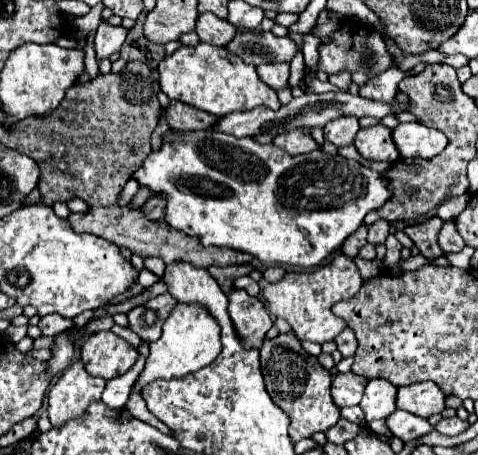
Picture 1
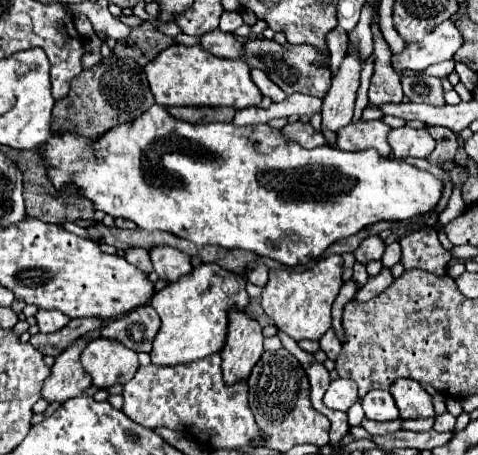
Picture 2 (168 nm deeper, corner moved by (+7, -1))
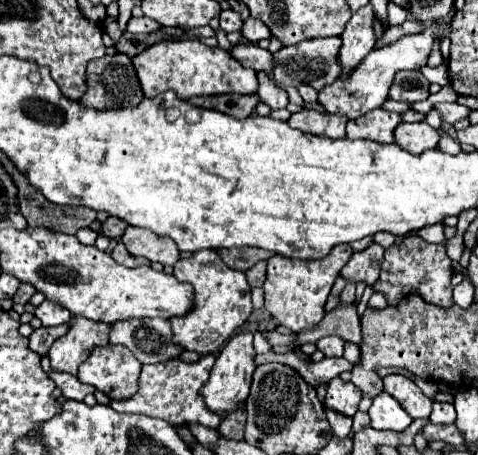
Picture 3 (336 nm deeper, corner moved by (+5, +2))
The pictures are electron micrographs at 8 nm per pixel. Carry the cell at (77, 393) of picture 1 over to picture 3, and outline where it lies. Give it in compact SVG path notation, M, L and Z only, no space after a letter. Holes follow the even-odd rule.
M81 316L71 320L69 332L61 336L49 350L51 370L77 376L79 366L87 360L91 348L109 344L109 328L109 324L87 320Z

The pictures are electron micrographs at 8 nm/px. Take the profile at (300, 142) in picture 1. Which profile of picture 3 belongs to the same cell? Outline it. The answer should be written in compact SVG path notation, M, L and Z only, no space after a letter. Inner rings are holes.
M303 108L301 112L293 114L289 120L291 128L297 128L307 134L317 134L317 136L327 136L327 138L345 138L345 116L337 114L321 114L317 110Z

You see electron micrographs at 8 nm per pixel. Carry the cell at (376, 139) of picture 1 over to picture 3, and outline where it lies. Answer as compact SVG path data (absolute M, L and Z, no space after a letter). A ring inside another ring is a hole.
M383 108L371 110L357 120L349 120L347 124L347 138L349 140L371 140L379 144L393 142L393 130L401 122L397 112L387 112Z

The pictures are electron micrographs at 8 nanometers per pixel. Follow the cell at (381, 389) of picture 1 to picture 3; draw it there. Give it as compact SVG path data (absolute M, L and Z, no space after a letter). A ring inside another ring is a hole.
M381 392L373 398L373 406L369 408L369 416L371 416L371 426L375 430L401 432L413 422L411 416L399 406L399 402L395 402L395 398L391 398L385 392Z

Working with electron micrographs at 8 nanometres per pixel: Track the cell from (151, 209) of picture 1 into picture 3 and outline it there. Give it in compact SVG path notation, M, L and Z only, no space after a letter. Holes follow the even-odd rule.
M109 216L105 222L103 222L103 234L109 236L109 238L119 238L127 228L127 222L121 222L121 218L113 218Z

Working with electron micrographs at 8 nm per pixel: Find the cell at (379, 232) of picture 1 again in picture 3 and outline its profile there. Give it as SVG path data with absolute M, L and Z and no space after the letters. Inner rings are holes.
M373 242L363 252L355 252L351 256L347 266L341 270L341 276L347 280L355 280L355 282L359 282L359 280L365 280L367 284L377 282L379 270L383 264L383 254L385 254L385 248L381 248L377 242Z

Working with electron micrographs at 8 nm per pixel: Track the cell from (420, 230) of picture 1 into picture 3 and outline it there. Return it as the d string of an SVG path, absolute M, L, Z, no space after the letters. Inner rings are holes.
M409 234L407 238L403 238L401 242L397 242L385 250L385 262L381 266L381 276L373 284L373 288L383 292L387 296L389 304L395 304L401 296L419 292L427 302L447 308L453 304L451 276L453 276L453 268L451 268L451 258L447 256L445 246L429 244L421 236Z

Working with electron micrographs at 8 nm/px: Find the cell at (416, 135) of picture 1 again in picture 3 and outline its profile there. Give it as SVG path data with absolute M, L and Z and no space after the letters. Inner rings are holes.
M401 122L395 128L395 142L413 154L421 154L425 150L437 148L439 136L435 128L431 128L427 122L417 122L417 124L405 124Z

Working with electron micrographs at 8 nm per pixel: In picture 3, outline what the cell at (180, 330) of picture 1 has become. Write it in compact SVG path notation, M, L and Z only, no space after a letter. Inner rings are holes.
M199 250L193 256L179 260L175 264L175 278L179 282L191 284L195 290L193 308L189 314L171 318L173 344L181 346L183 350L193 350L201 356L213 354L239 330L239 326L253 312L251 286L245 274L231 270L215 250Z

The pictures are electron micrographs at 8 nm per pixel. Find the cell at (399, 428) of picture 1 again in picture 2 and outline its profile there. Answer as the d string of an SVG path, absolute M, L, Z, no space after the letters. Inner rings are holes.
M363 419L363 421L361 421L361 427L363 427L369 435L387 435L387 433L393 433L393 431L399 431L399 429L401 429L401 419L391 421L391 423L375 423L375 421L371 421L371 419Z

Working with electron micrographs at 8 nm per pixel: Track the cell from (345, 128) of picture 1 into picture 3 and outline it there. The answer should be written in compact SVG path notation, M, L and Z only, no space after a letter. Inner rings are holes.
M371 4L357 10L351 20L345 26L345 32L341 34L343 46L339 50L339 66L341 66L341 78L349 78L351 70L359 66L359 62L373 50L375 46L375 34L373 34L373 10Z

